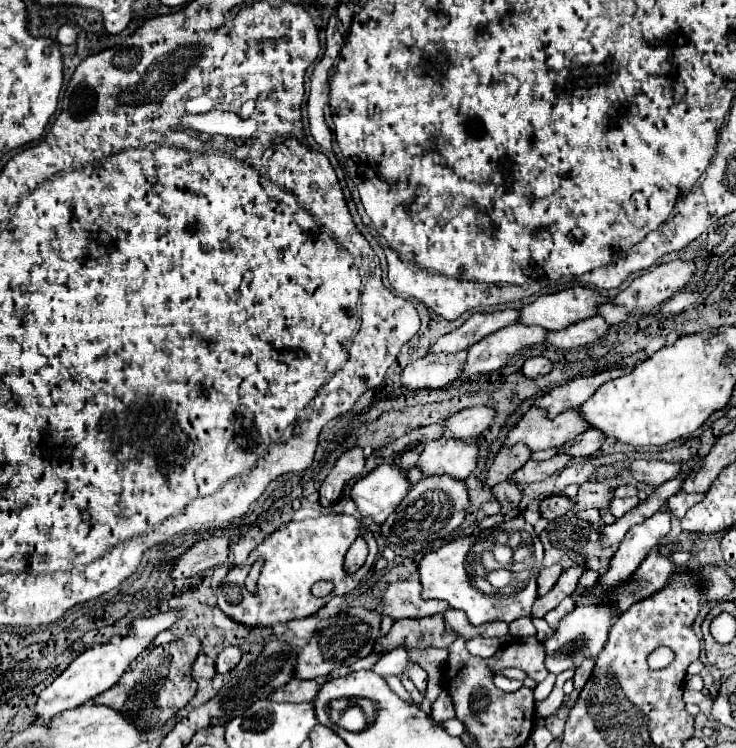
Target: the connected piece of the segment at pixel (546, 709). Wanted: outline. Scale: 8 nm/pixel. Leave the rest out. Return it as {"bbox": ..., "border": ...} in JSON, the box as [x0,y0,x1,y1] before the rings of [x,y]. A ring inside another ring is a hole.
{"bbox":[537,670,573,718],"border":[[[573,670],[569,672],[561,672],[559,676],[557,676],[557,680],[555,680],[555,686],[553,686],[553,692],[543,700],[543,702],[539,702],[537,704],[537,716],[539,718],[547,718],[547,716],[551,716],[559,706],[561,706],[561,702],[563,702],[563,684],[565,684],[565,680],[569,680],[573,676]]]}

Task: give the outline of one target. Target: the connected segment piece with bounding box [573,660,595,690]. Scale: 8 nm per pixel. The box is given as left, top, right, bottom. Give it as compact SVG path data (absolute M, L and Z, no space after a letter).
M585 660L585 662L575 670L573 682L575 682L575 688L577 688L577 690L583 690L585 682L587 682L587 680L589 680L589 676L593 674L593 666L595 666L595 662L593 662L593 660Z

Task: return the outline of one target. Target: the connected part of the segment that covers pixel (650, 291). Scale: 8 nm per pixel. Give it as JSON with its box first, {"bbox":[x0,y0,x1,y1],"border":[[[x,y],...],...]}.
{"bbox":[597,260,695,324],"border":[[[673,260],[667,264],[659,264],[653,270],[637,276],[625,290],[621,290],[611,302],[599,304],[597,306],[597,314],[605,318],[605,322],[609,324],[619,324],[631,316],[639,316],[649,312],[651,308],[655,308],[657,304],[661,304],[663,300],[667,300],[673,292],[677,292],[679,288],[685,288],[691,280],[691,276],[695,274],[695,264],[693,262],[681,262],[681,260]]]}

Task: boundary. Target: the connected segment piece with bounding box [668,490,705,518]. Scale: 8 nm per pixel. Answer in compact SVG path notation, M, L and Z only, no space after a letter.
M677 492L677 494L671 496L668 500L668 507L672 514L678 518L683 518L685 512L695 506L697 502L701 502L705 498L705 494L687 494L687 492Z

